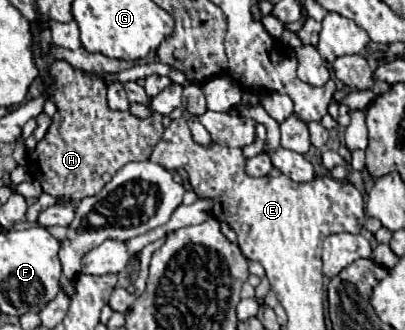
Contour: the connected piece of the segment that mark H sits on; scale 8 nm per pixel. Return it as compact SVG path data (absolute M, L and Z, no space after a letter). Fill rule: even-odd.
M53 59L43 85L57 113L51 119L45 139L27 155L27 169L31 177L41 181L43 191L49 195L65 195L73 203L97 195L123 165L149 159L153 147L161 141L165 131L161 115L153 113L147 119L139 119L129 111L109 109L103 75L85 75L85 71L73 71L69 63Z

